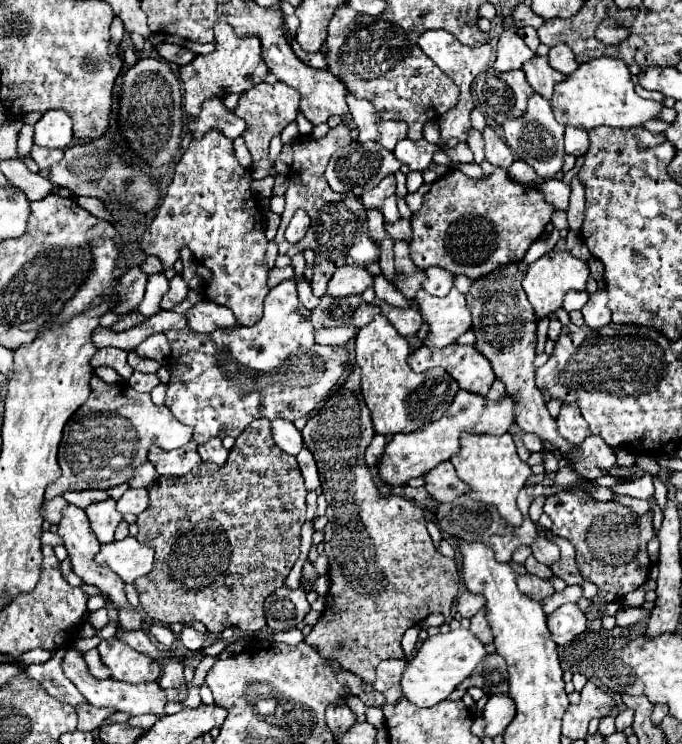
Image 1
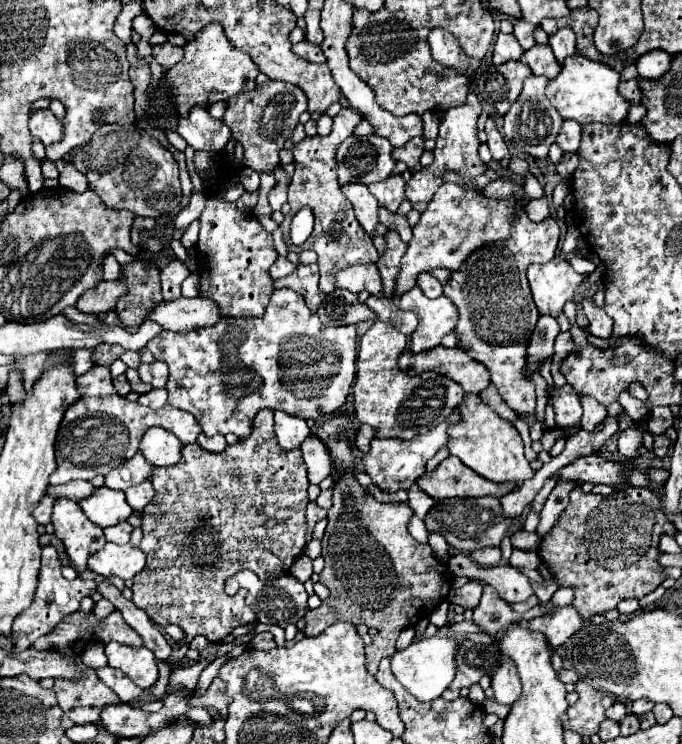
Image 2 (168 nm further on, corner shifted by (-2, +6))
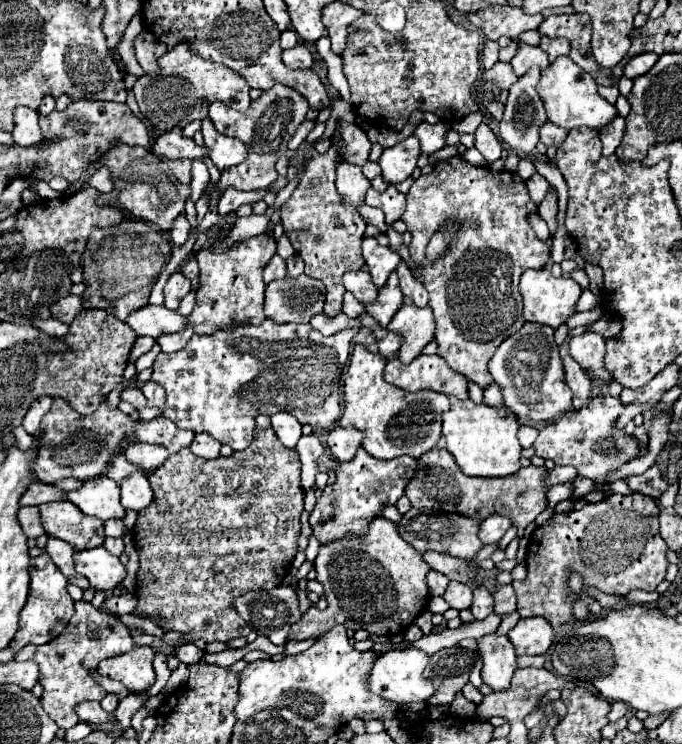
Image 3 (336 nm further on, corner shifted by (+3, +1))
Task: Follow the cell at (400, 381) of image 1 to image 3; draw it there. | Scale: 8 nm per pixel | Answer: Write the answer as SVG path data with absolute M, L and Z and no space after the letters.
M364 344L354 346L344 378L344 412L338 424L354 426L364 432L362 446L376 458L388 460L404 454L420 458L424 452L432 450L442 436L442 412L450 408L450 398L434 390L406 392L388 384L384 380L386 362L382 354L372 354Z

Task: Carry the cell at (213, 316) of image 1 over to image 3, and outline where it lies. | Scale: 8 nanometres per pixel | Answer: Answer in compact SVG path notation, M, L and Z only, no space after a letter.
M144 306L136 312L132 312L126 320L126 324L138 334L138 336L152 336L158 338L162 334L174 334L182 332L188 324L186 316L182 316L176 310L168 310L166 306Z

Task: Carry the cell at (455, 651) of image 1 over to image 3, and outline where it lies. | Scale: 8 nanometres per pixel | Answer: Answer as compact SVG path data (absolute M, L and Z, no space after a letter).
M418 648L388 650L374 662L374 666L370 670L370 676L368 676L370 690L400 706L404 706L408 702L428 702L428 698L432 698L432 694L434 694L434 686L432 686L430 678L424 678L424 670L426 670L428 662L430 662L430 654L426 654Z

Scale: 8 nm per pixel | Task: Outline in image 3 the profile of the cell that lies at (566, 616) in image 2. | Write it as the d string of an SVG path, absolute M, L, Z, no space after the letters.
M522 618L510 632L510 642L516 648L516 654L546 654L554 642L554 628L544 618Z

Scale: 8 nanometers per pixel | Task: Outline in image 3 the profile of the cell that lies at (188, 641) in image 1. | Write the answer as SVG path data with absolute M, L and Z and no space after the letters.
M184 644L178 652L176 652L176 658L180 660L180 662L184 662L184 664L196 664L196 662L200 662L202 660L202 656L204 656L204 652L200 650L200 648L196 648L194 644Z

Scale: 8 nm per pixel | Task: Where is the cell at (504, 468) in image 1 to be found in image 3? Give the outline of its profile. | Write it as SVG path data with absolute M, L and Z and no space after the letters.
M450 398L450 402L452 402L450 410L442 414L442 436L446 438L446 450L454 456L460 470L468 476L480 476L480 478L504 478L504 476L516 474L522 468L520 466L522 446L516 438L518 422L506 420L498 410L492 410L484 402L474 404L472 400L458 400L458 398Z

